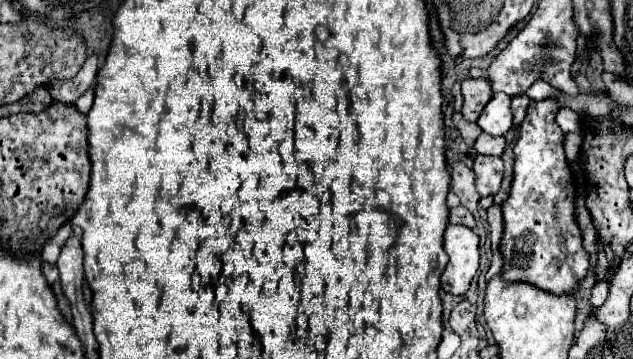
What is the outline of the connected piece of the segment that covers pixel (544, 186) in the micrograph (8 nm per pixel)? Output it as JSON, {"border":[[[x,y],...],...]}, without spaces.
{"border":[[[555,98],[531,102],[525,120],[519,126],[515,152],[515,172],[503,210],[503,238],[499,252],[503,256],[501,278],[505,282],[525,282],[549,294],[575,294],[581,278],[591,268],[589,254],[583,248],[583,236],[575,218],[573,172],[563,150],[563,132],[555,124],[559,104]]]}

